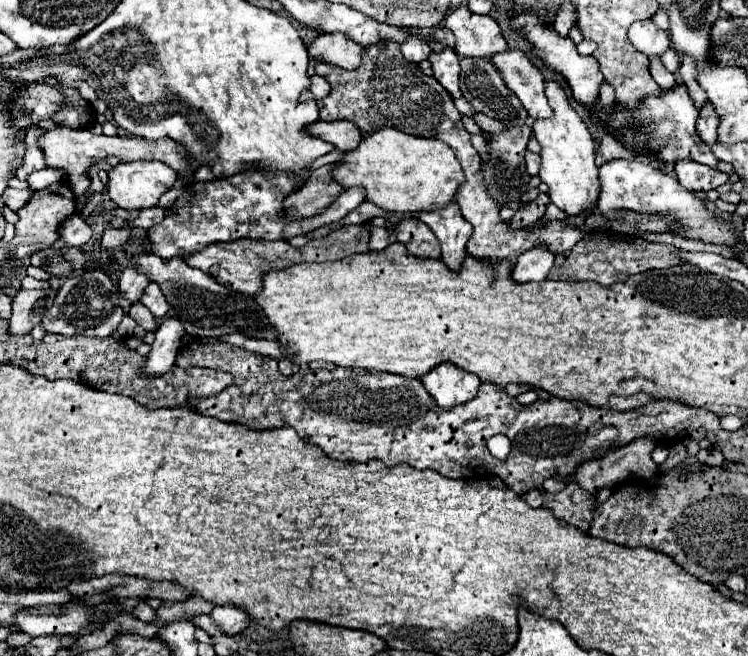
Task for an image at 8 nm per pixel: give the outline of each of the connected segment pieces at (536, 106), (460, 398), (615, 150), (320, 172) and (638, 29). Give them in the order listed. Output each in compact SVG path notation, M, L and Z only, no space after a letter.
M506 50L494 56L494 64L502 74L506 86L520 98L528 116L534 120L550 118L552 110L544 96L544 78L532 66L522 50Z
M448 362L436 366L430 374L422 376L420 380L424 382L426 390L432 394L436 404L448 410L476 398L476 392L480 388L480 378L476 374L458 370Z
M604 136L598 150L596 150L596 166L602 166L610 160L616 160L616 158L634 158L634 154L630 150L626 150L620 142L616 142L612 136Z
M328 164L328 166L314 170L306 186L292 192L284 200L284 212L296 220L322 214L322 210L326 210L346 190L332 178L332 172L336 168L338 164Z
M652 20L634 22L628 30L628 36L634 48L646 56L662 56L670 48L668 32L660 30Z

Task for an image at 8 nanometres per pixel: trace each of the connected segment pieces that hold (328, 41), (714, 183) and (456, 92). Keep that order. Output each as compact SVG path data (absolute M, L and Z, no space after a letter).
M322 34L308 46L308 54L314 60L330 62L344 70L354 70L362 62L364 46L352 42L344 34Z
M690 160L678 162L674 166L674 172L676 172L678 182L686 190L692 190L692 192L708 192L708 190L714 190L728 182L728 174L724 174L716 168L698 164L698 162L690 162Z
M446 48L444 52L440 54L430 54L428 58L432 62L432 70L434 70L434 78L450 92L450 96L456 100L462 96L460 92L460 84L458 84L458 78L460 78L460 60L458 56L454 54L452 48Z

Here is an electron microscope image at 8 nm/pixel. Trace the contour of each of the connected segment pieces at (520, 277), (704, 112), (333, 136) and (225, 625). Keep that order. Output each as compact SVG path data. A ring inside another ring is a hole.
M536 246L532 250L526 250L518 258L516 268L512 270L512 280L518 284L530 280L544 280L552 266L554 266L554 254L544 246Z
M706 104L706 106L700 110L698 122L696 122L696 130L698 130L698 136L700 136L708 146L712 146L712 144L716 142L718 116L716 116L712 104Z
M318 120L318 122L310 124L306 128L306 132L310 136L322 138L322 140L334 144L336 148L340 148L344 152L354 150L360 144L360 140L362 140L362 132L348 120L334 120L334 122Z
M216 606L210 616L230 636L240 634L250 626L250 614L246 614L246 610L238 610L238 606Z

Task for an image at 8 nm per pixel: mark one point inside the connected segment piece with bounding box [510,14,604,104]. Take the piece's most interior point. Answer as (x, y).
(582, 73)

